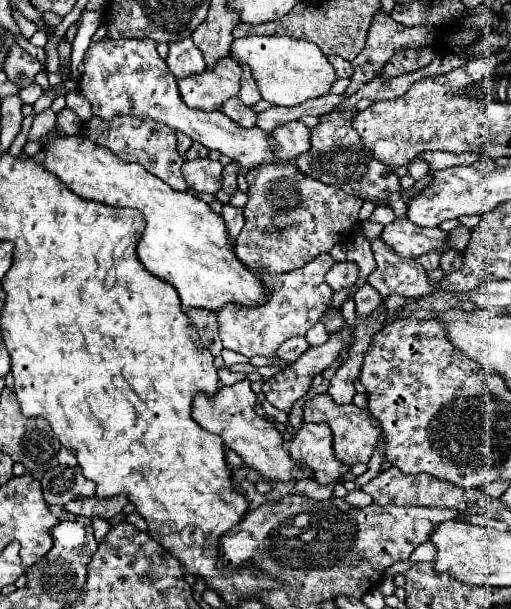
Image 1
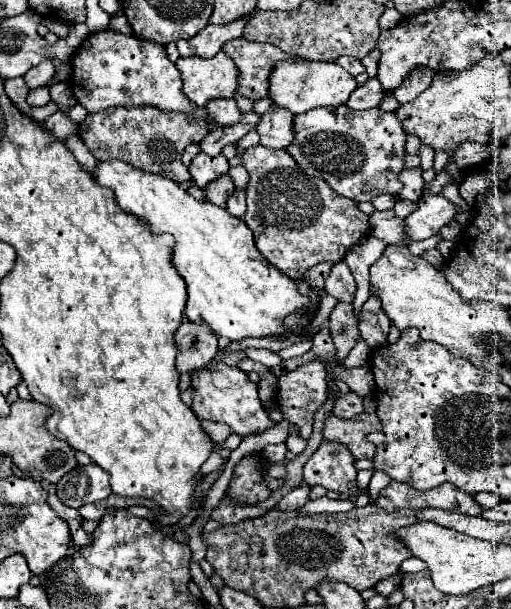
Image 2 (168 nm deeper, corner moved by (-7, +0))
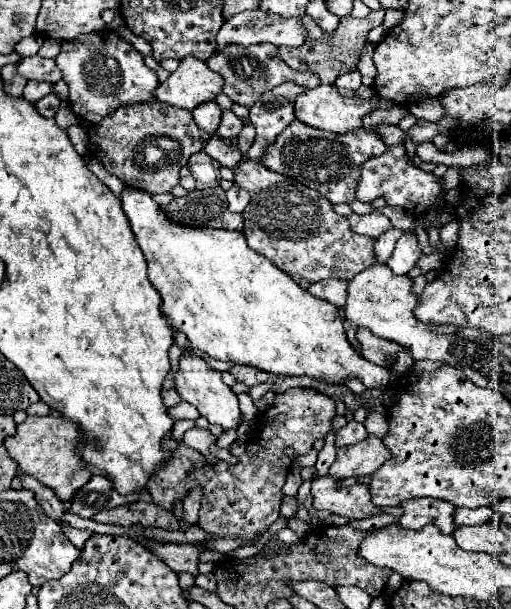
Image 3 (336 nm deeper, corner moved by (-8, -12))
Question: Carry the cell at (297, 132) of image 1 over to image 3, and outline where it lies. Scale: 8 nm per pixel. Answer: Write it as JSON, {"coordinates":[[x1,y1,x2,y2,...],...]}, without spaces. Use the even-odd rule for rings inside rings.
{"coordinates":[[280,84,264,92,264,96,260,96,260,100,250,108,250,122,256,128,256,140,250,146,246,158,264,156,266,148,274,144,276,136,288,128,292,122,294,100,300,92,304,92,304,88,298,84]]}

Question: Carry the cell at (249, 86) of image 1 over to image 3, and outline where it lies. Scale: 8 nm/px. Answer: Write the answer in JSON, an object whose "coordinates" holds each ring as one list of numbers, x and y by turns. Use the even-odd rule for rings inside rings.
{"coordinates":[[256,44,252,48,224,48,220,56,210,56,208,66,224,76,224,94,232,98,232,102,250,108,266,90,280,86,284,82,296,82,304,88,314,88,320,84,320,78,312,72,298,72,292,70,280,56,274,44]]}

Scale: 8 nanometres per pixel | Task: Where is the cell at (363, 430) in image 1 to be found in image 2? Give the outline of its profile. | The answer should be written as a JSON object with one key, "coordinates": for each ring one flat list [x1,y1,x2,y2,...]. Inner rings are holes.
{"coordinates":[[363,412,351,420,329,416,325,422,325,440,347,446,355,460,359,458,371,460,375,456,375,444,367,440,367,434,381,430,381,420,374,412]]}

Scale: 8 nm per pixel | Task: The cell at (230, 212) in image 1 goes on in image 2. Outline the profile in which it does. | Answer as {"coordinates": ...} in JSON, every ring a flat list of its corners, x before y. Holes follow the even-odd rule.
{"coordinates":[[235,188,235,192,227,200,227,212,235,218,241,218,245,214,245,190]]}

